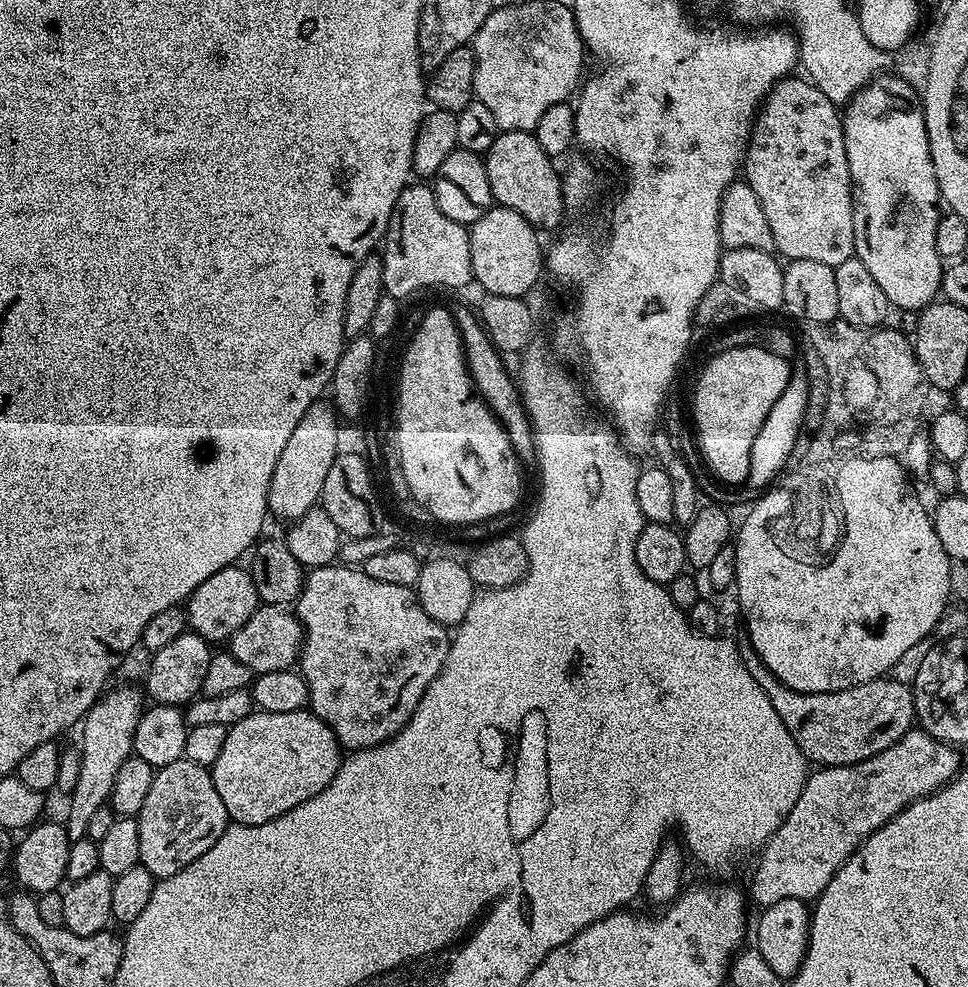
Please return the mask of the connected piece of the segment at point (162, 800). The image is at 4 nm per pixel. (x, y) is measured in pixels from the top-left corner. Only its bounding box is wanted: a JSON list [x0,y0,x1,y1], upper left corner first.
[136,758,229,878]

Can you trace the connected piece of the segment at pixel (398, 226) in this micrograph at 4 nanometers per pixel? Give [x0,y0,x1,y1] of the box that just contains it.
[384,183,474,298]

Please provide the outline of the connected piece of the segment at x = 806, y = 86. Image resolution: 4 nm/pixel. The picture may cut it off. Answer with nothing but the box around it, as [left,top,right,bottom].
[742,74,856,268]

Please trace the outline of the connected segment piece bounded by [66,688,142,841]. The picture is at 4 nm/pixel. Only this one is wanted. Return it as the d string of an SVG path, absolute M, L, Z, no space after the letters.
M116 688L110 692L93 704L91 710L84 715L82 727L79 729L81 732L78 747L82 770L74 790L70 793L69 800L72 801L68 804L68 820L66 819L69 841L87 837L90 817L109 803L114 790L114 778L118 778L122 762L126 762L126 758L133 755L132 743L142 711L140 696L132 688Z

